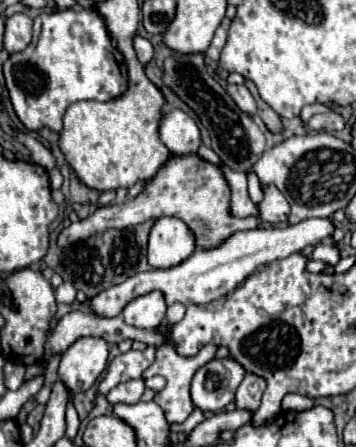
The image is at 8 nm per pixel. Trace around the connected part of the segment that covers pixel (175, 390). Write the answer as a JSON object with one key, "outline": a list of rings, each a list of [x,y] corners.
{"outline":[[[163,344],[161,348],[157,348],[155,362],[143,372],[143,378],[159,374],[159,376],[163,376],[167,380],[165,388],[159,390],[159,392],[155,392],[153,400],[163,408],[165,418],[167,418],[169,424],[173,424],[173,422],[185,422],[187,416],[193,412],[193,402],[191,402],[191,396],[189,396],[191,378],[197,372],[197,368],[201,368],[205,362],[209,362],[211,358],[215,358],[215,354],[217,354],[217,346],[213,346],[213,344],[205,344],[205,348],[201,348],[201,352],[197,352],[197,356],[191,356],[191,358],[177,356],[177,348],[173,348],[173,344]]]}

